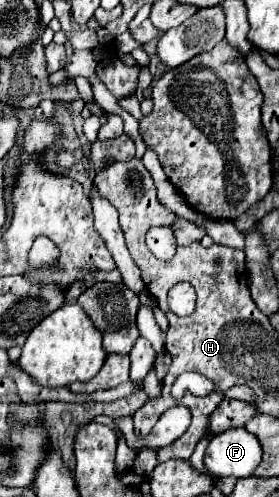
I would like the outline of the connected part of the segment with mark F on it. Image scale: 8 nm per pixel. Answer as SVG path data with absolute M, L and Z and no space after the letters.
M243 427L215 435L205 451L205 467L215 477L249 477L261 461L261 445Z

